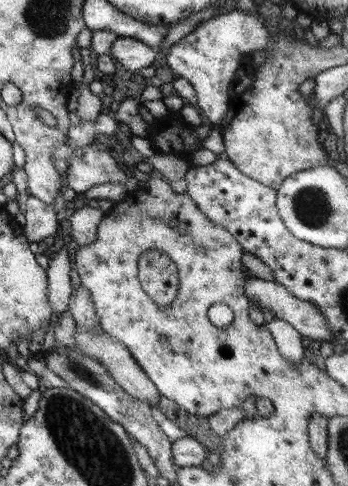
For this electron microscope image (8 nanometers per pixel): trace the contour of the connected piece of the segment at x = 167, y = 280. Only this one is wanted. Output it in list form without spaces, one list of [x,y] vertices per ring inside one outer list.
[[[157,249],[141,253],[137,261],[137,283],[158,307],[165,309],[174,301],[179,288],[175,263]]]

